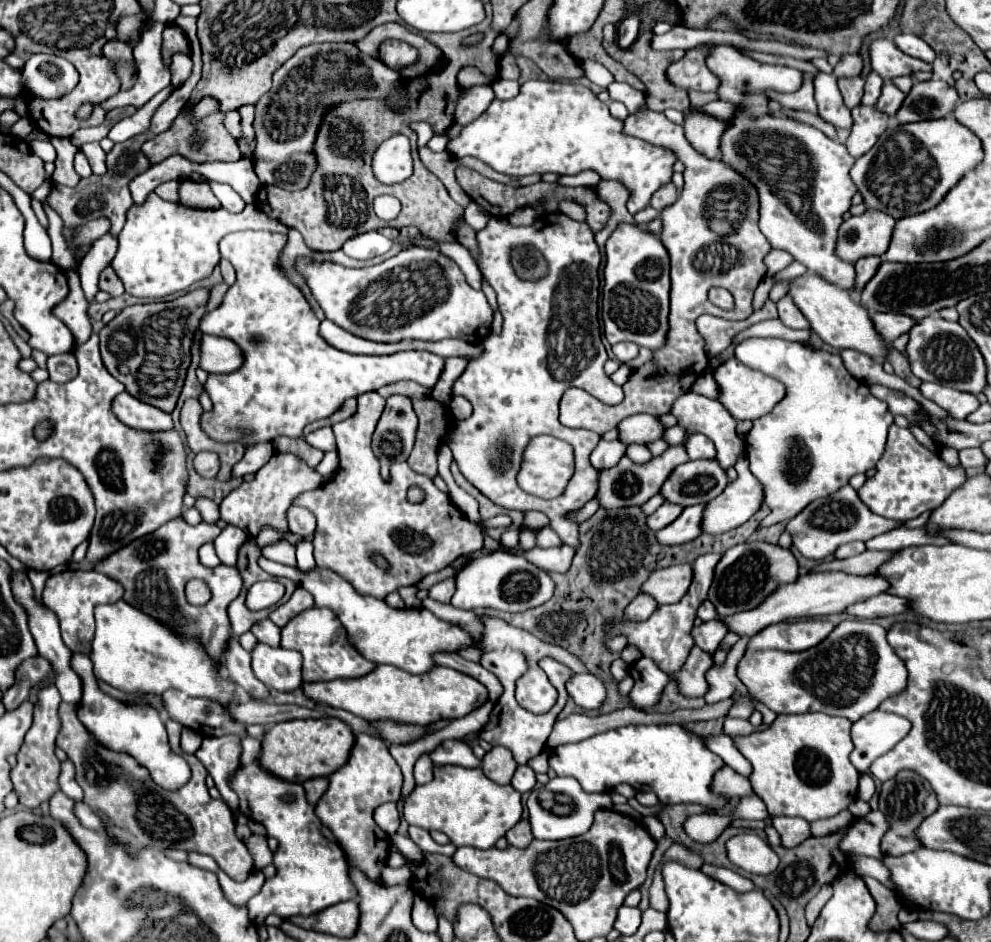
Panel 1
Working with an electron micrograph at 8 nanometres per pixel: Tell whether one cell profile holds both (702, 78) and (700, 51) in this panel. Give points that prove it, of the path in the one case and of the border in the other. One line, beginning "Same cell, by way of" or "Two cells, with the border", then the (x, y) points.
Same cell, by way of (700, 65)

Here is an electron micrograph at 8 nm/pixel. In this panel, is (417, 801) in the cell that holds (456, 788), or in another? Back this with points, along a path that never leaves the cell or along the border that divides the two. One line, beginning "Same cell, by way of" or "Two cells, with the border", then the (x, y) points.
Same cell, by way of (434, 791)

